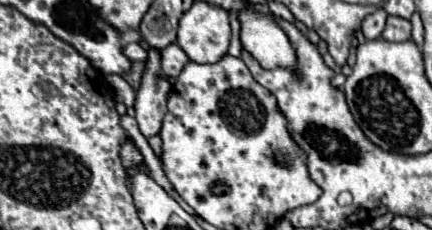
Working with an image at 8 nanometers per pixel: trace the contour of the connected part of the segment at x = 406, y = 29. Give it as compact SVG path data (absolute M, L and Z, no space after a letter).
M389 16L385 30L383 30L383 38L389 42L405 42L411 38L411 22L405 18L397 18L397 16Z

